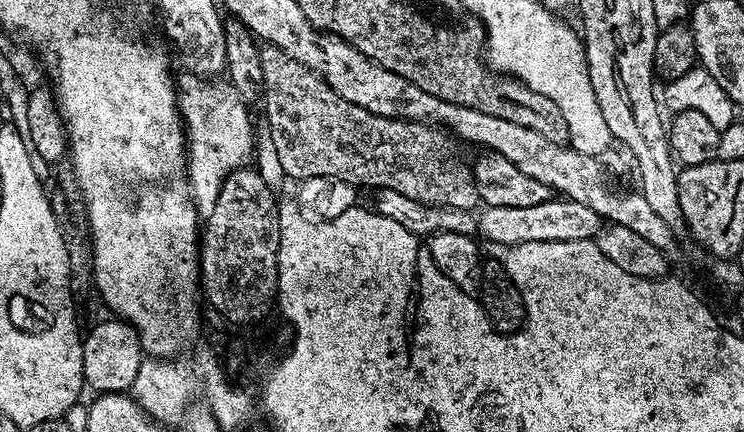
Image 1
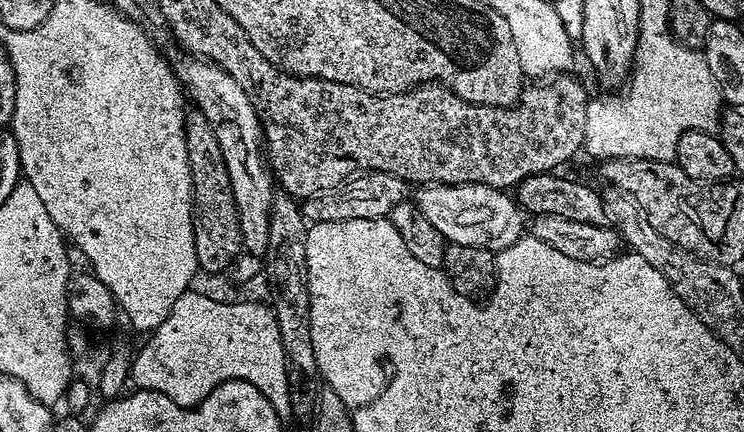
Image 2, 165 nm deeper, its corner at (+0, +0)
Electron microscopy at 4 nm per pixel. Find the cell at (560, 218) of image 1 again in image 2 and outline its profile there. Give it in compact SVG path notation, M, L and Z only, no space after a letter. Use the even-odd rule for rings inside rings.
M430 184L419 189L414 196L414 203L422 215L440 234L448 244L462 246L478 246L487 252L504 252L511 244L521 243L526 232L526 213L507 191L491 188L485 184Z

